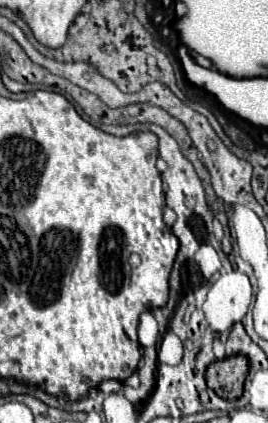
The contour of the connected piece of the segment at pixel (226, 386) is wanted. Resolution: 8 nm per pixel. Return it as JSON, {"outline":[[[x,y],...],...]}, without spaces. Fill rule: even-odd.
{"outline":[[[233,355],[223,361],[215,361],[207,367],[205,379],[207,385],[227,401],[233,401],[241,397],[243,393],[243,383],[247,379],[249,371],[249,359],[243,355]]]}

